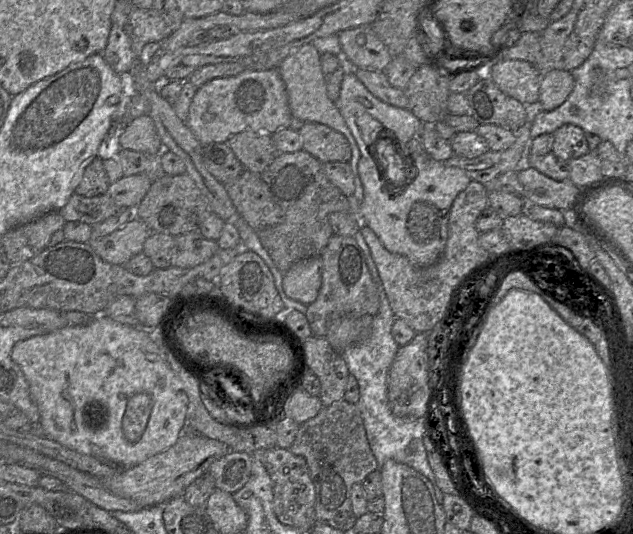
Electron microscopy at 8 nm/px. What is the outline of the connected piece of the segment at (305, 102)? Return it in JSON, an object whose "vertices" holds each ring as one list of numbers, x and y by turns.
{"vertices":[[310,43,310,44,305,44,301,46,299,49,293,51,289,56,287,56,279,65,278,67,278,72,285,84,288,98,289,98,289,106,291,110,291,114,294,120,299,120,303,123,307,122,316,122,320,124,324,124,337,132,343,134,345,138,348,140,348,143,351,148,351,159,350,159,350,167,351,171,354,177,354,184,355,184,355,190,354,193,351,197,354,207,356,209,356,214,357,214,357,209,361,202,363,201,363,186,359,177,358,173,358,162,360,159,360,150,358,148,358,145,351,134,351,131,349,130,344,118,342,117,339,108,337,106,336,102,333,102,330,100,330,98,327,95,327,89,324,81,324,76,322,73,321,69,321,62,320,62,320,53,316,50,316,48]]}

